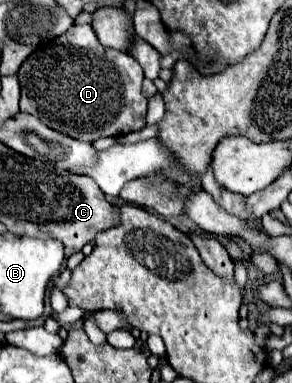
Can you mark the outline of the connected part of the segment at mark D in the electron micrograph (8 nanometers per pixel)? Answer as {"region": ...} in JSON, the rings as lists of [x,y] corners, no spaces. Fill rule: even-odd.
{"region":[[[90,24],[72,26],[66,34],[36,48],[20,66],[18,78],[20,78],[20,88],[22,88],[20,110],[38,116],[52,130],[68,134],[76,140],[94,142],[102,136],[124,136],[128,132],[142,130],[146,126],[144,116],[146,116],[148,100],[142,94],[144,72],[140,64],[124,52],[104,48],[98,42],[96,32]]]}

